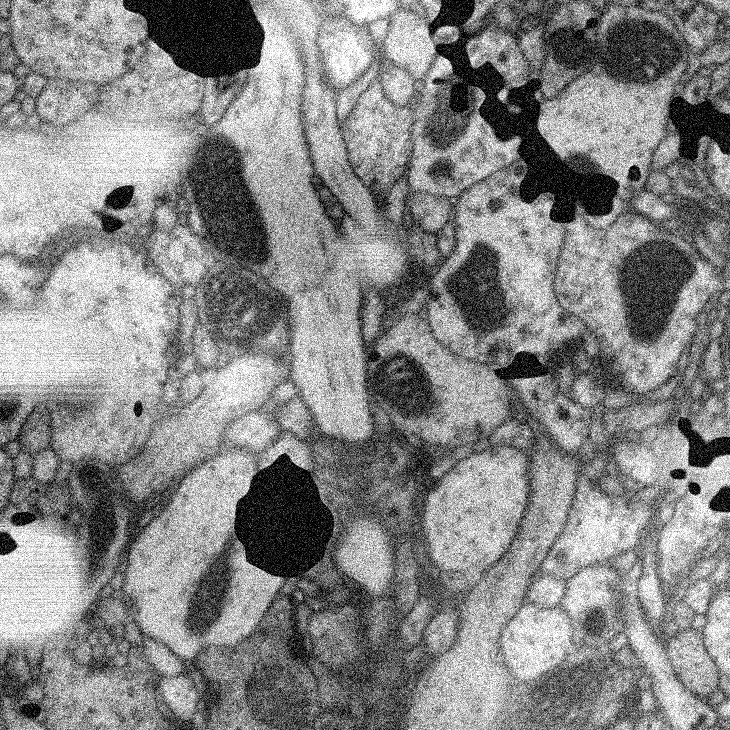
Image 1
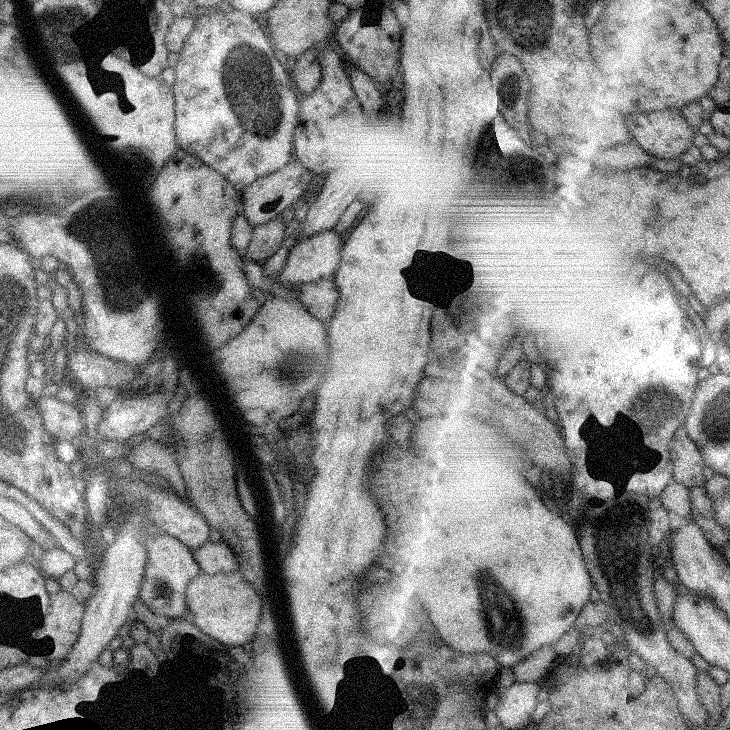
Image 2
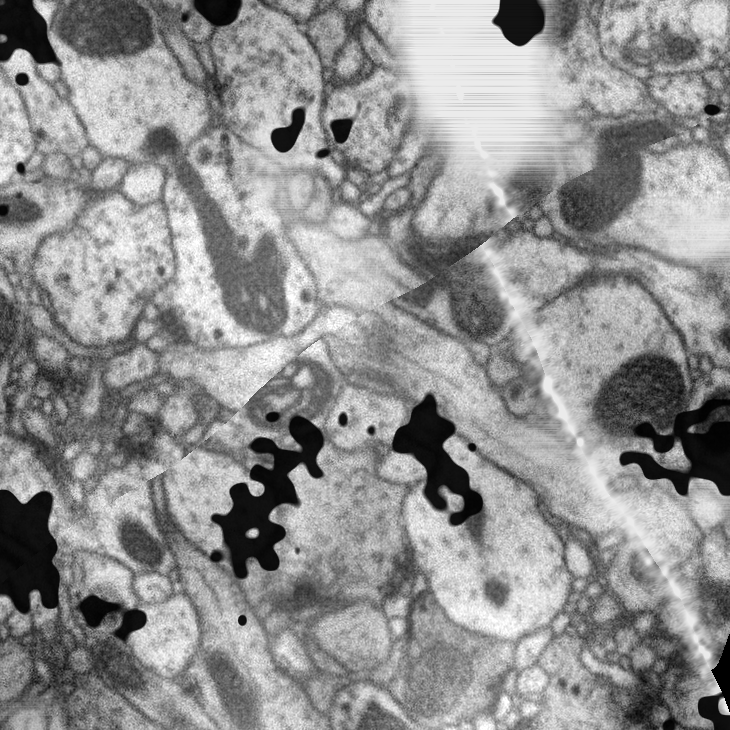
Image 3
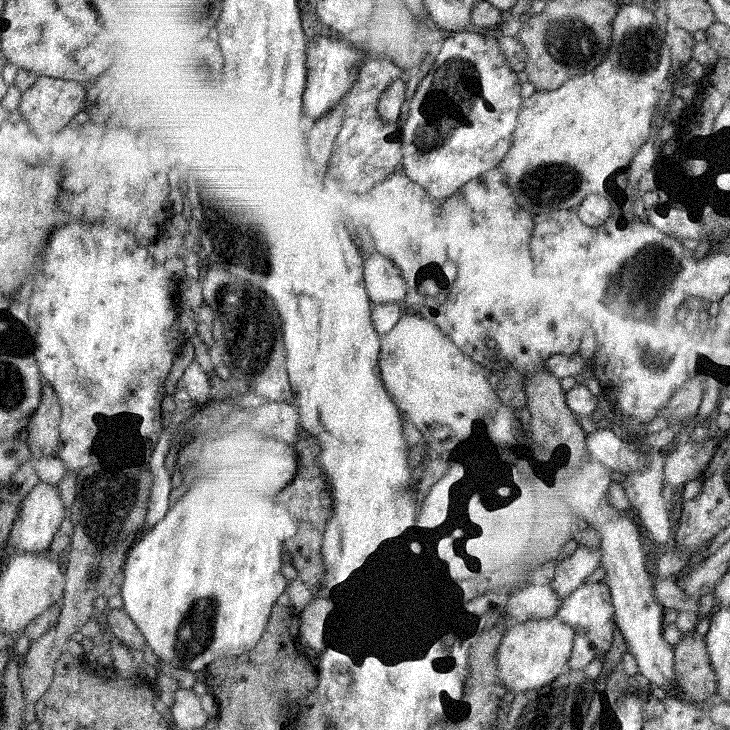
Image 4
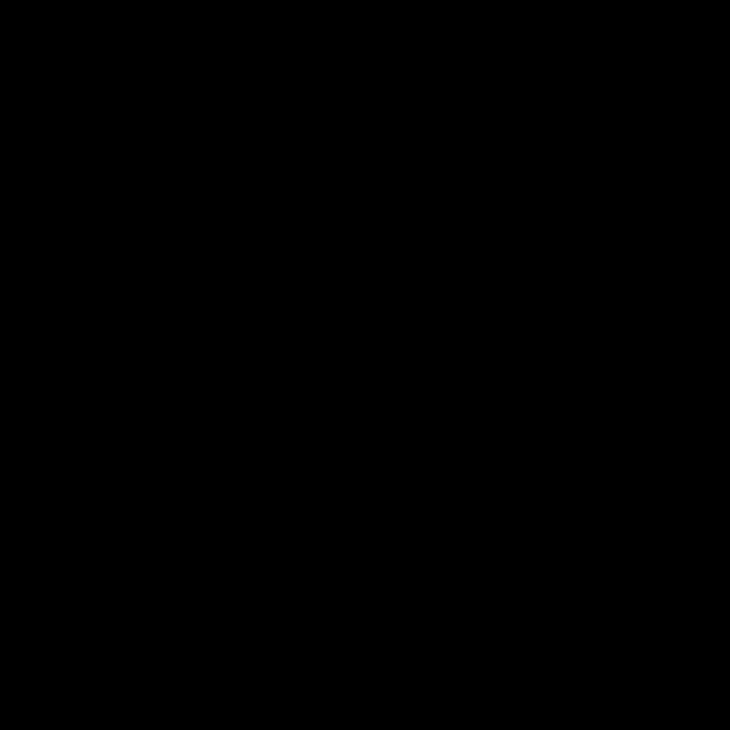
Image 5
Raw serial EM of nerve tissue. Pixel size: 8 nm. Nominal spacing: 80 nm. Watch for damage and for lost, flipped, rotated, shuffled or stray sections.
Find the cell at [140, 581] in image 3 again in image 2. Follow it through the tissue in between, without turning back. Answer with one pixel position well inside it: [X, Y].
[216, 558]

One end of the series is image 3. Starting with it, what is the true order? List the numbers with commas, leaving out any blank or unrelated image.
3, 1, 2, 4

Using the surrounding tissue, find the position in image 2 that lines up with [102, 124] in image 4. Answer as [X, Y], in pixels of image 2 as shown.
[608, 152]

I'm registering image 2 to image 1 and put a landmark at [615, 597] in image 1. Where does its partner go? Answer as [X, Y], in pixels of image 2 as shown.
[136, 560]

